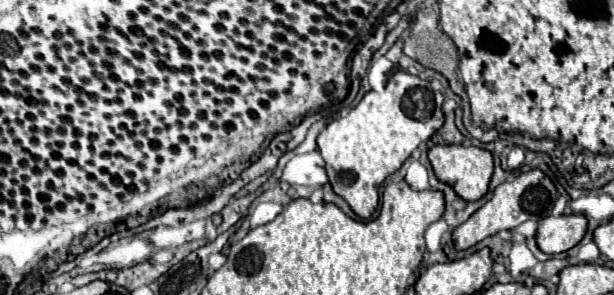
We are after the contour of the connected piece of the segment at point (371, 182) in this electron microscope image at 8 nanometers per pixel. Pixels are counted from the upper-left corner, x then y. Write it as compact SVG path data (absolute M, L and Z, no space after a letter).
M404 70L396 72L382 94L368 92L348 116L330 122L320 132L318 150L326 162L332 190L350 204L358 218L370 218L378 206L378 188L386 176L394 174L442 124L442 94L432 92L428 80Z

